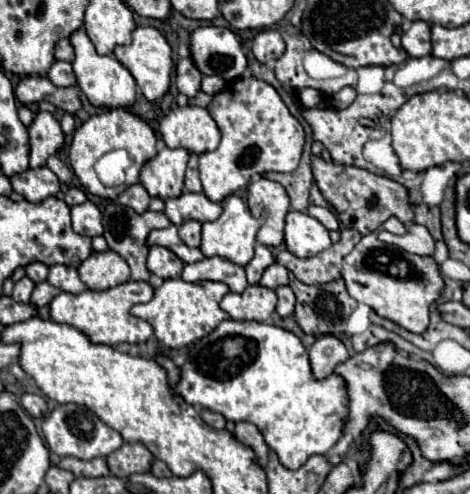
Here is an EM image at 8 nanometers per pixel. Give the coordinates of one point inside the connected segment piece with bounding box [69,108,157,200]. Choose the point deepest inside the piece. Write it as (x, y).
(117, 128)

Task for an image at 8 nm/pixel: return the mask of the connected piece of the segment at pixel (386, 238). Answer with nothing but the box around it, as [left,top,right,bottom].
[379,224,435,256]

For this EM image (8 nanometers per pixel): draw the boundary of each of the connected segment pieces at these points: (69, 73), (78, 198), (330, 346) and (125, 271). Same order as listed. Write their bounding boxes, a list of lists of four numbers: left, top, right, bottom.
[[47,60,75,86],[65,186,87,206],[309,334,349,378],[77,250,131,290]]

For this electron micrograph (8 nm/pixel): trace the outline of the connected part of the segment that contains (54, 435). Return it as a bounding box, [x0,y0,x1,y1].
[43,404,123,460]

